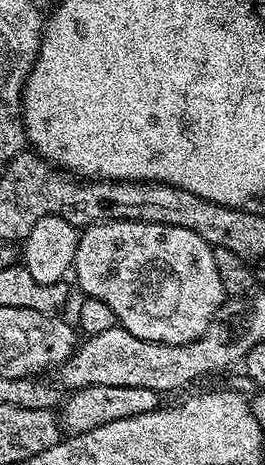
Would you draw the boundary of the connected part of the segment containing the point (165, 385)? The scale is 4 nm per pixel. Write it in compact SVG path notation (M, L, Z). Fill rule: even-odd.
M213 323L200 340L192 340L190 344L153 344L150 340L135 338L135 334L131 334L126 328L120 326L103 330L103 334L82 339L73 357L56 369L55 376L58 376L56 379L60 387L65 390L86 388L90 384L91 386L135 386L158 394L177 392L180 388L187 387L192 380L207 375L212 368L225 368L232 362L233 332L227 325L221 323Z

